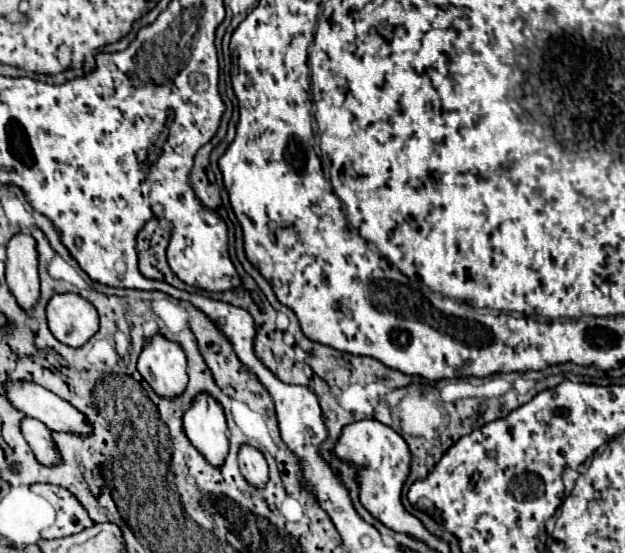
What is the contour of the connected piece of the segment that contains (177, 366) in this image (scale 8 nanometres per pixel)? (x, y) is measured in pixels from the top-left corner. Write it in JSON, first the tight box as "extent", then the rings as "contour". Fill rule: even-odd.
{"extent":[137,333,187,397],"contour":[[[157,333],[143,347],[137,371],[161,397],[179,397],[187,387],[185,365],[187,359],[183,349]]]}

